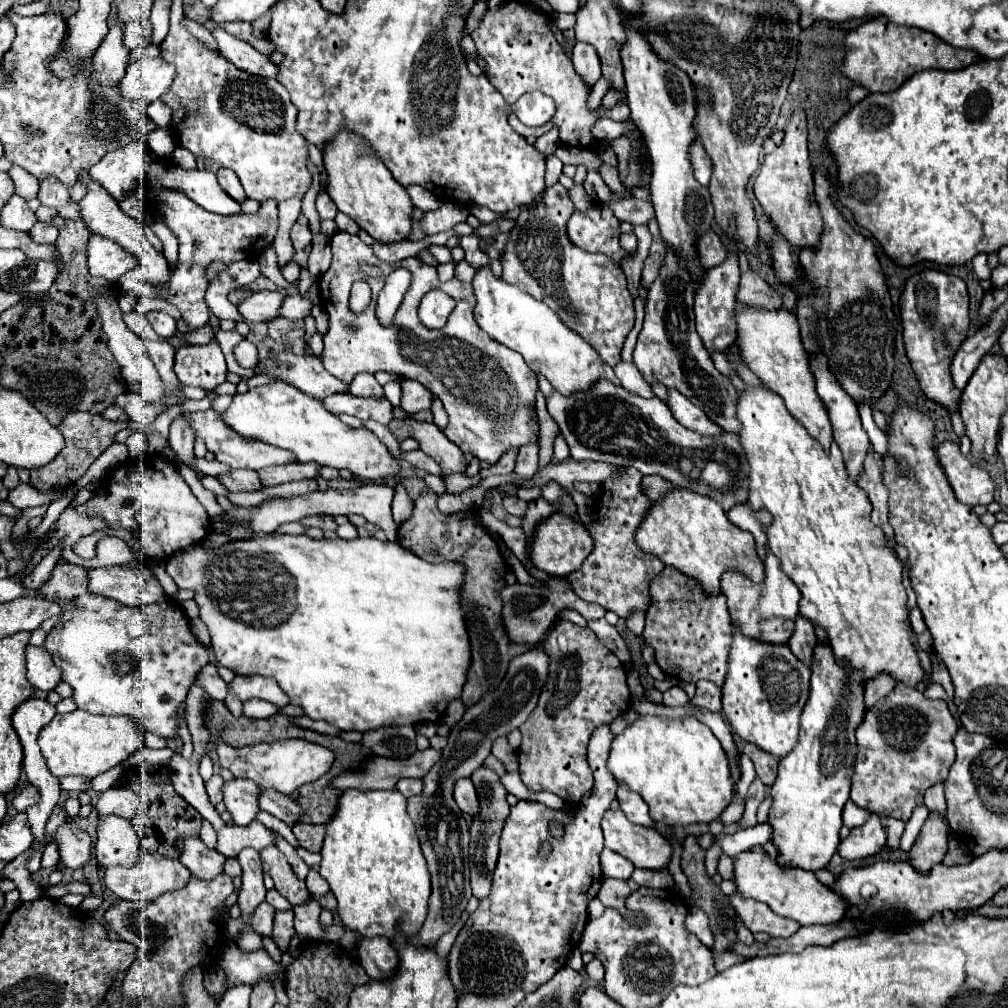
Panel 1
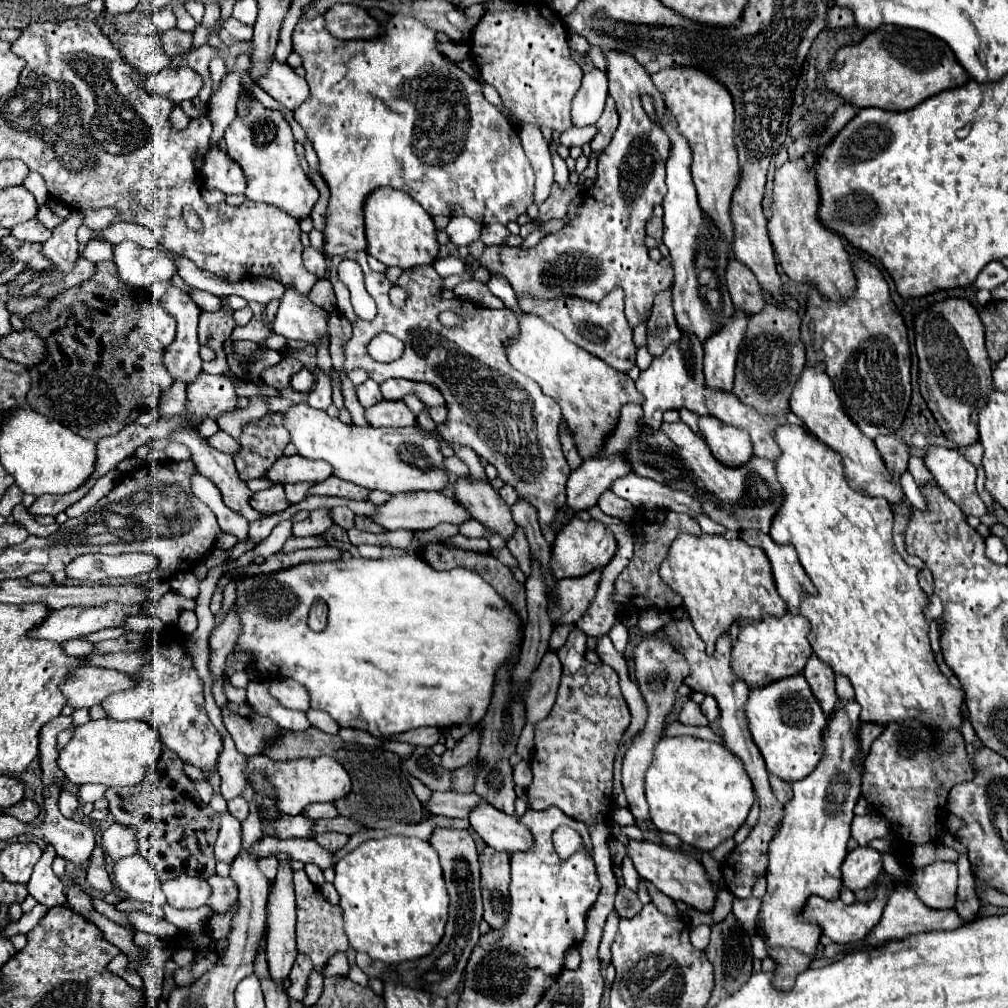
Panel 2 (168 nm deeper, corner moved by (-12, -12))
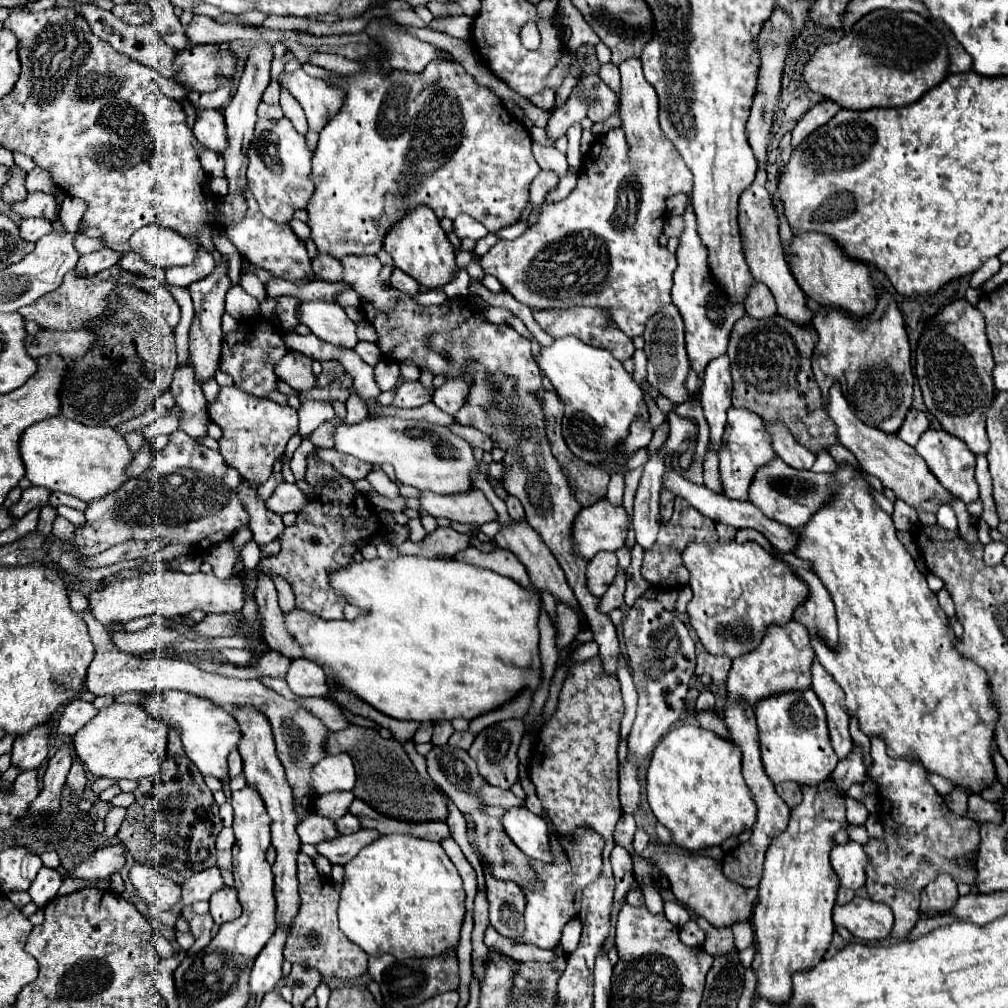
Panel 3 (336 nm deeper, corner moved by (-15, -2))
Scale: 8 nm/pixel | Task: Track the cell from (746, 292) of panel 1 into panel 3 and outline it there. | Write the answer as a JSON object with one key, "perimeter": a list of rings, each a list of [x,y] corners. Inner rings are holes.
{"perimeter":[[[745,315],[731,331],[727,355],[733,375],[733,407],[751,409],[765,421],[781,421],[807,449],[817,453],[837,443],[835,425],[821,405],[821,391],[811,371],[817,333],[811,325],[791,323],[783,315],[751,319]]]}

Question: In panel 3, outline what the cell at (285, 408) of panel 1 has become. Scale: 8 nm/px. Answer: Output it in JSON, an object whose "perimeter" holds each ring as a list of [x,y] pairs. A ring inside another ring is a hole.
{"perimeter":[[[377,417],[365,419],[355,425],[335,425],[335,449],[353,455],[371,465],[389,463],[395,469],[395,477],[403,485],[427,489],[433,493],[459,493],[471,487],[471,471],[477,467],[471,445],[453,435],[447,427],[429,425],[425,421],[407,421],[399,417]]]}

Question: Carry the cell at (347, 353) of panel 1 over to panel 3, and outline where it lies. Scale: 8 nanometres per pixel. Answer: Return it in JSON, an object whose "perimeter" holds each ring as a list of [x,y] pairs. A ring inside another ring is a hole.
{"perimeter":[[[345,255],[341,265],[343,283],[359,293],[359,309],[375,327],[377,347],[381,349],[383,357],[397,363],[409,361],[419,369],[427,369],[433,375],[445,375],[447,379],[461,375],[469,375],[473,379],[465,405],[453,417],[459,425],[469,425],[483,431],[495,447],[505,451],[503,487],[523,503],[527,523],[543,537],[545,545],[565,571],[567,583],[579,601],[579,609],[585,615],[589,629],[595,633],[595,641],[599,643],[603,667],[607,673],[615,673],[619,655],[617,629],[609,615],[597,611],[599,599],[585,587],[587,561],[579,559],[571,549],[571,525],[581,511],[581,503],[575,499],[575,493],[563,475],[563,467],[559,467],[555,455],[551,453],[551,445],[545,435],[545,411],[541,407],[541,399],[537,397],[537,393],[543,389],[543,381],[541,371],[533,361],[529,339],[519,335],[509,325],[495,325],[487,321],[467,303],[463,303],[463,307],[455,301],[445,301],[443,305],[433,307],[415,303],[407,293],[379,281],[383,265],[375,255]]]}

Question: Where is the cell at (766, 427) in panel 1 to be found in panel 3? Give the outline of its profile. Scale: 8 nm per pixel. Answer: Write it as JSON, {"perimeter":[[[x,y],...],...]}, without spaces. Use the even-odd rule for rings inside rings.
{"perimeter":[[[839,463],[837,469],[831,473],[831,481],[829,481],[829,491],[831,491],[831,501],[825,503],[823,507],[819,507],[819,511],[815,511],[815,515],[807,521],[807,525],[793,529],[799,537],[793,553],[807,561],[813,569],[813,573],[823,581],[823,585],[827,587],[827,591],[831,593],[831,599],[837,607],[837,621],[839,621],[839,643],[837,647],[827,647],[825,639],[821,637],[813,637],[811,645],[817,653],[819,663],[833,675],[833,679],[841,685],[841,689],[845,691],[845,709],[853,715],[857,715],[859,719],[859,727],[865,735],[869,737],[881,737],[887,743],[887,753],[893,757],[903,757],[909,755],[913,759],[919,759],[927,771],[943,775],[947,779],[951,779],[955,785],[965,785],[971,793],[979,793],[983,789],[985,783],[991,783],[995,779],[995,767],[991,761],[991,741],[993,741],[993,727],[995,727],[995,707],[993,707],[993,699],[991,699],[991,691],[987,685],[987,675],[985,671],[975,665],[973,661],[965,659],[957,649],[955,649],[955,635],[953,629],[949,627],[949,619],[947,615],[941,611],[939,603],[937,603],[937,595],[927,587],[925,575],[921,575],[921,571],[917,569],[913,557],[907,553],[907,549],[903,547],[903,543],[897,539],[897,529],[893,527],[891,515],[887,515],[875,501],[873,497],[873,487],[871,483],[863,477],[863,473],[859,469],[855,469],[849,463]]]}

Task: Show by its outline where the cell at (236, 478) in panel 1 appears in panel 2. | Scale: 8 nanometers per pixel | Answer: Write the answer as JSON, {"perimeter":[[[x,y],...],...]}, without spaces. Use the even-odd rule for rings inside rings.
{"perimeter":[[[274,485],[274,487],[266,489],[266,491],[254,493],[252,507],[256,511],[264,513],[264,515],[270,515],[270,513],[280,513],[280,511],[288,509],[290,507],[290,501],[286,499],[282,485]]]}

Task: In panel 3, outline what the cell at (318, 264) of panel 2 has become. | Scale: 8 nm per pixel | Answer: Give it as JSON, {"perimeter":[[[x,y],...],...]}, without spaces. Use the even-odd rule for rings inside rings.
{"perimeter":[[[319,253],[313,259],[313,273],[315,273],[317,279],[323,279],[323,281],[329,281],[329,283],[337,283],[337,281],[341,281],[343,267],[335,257]]]}

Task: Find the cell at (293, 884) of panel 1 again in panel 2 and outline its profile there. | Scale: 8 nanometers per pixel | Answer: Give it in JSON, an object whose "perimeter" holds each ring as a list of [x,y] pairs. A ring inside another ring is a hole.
{"perimeter":[[[294,871],[294,885],[296,885],[296,909],[298,909],[298,929],[296,929],[298,951],[306,953],[312,959],[314,969],[322,975],[330,957],[348,951],[348,939],[344,937],[342,929],[342,909],[338,905],[330,905],[320,893],[320,889],[310,883],[304,871]]]}

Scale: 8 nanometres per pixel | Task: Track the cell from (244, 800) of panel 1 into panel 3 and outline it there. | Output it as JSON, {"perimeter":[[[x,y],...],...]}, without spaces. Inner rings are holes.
{"perimeter":[[[315,811],[303,815],[301,823],[297,825],[297,835],[301,839],[301,843],[321,843],[321,841],[327,841],[327,839],[333,839],[337,837],[339,833],[335,831],[335,823],[327,817],[321,817],[317,815]]]}

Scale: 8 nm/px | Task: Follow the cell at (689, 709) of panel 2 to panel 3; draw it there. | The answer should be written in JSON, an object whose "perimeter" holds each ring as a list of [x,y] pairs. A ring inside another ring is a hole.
{"perimeter":[[[695,711],[695,717],[697,717],[701,727],[705,727],[709,731],[715,731],[721,737],[727,737],[727,729],[725,729],[723,719],[719,719],[713,711]]]}

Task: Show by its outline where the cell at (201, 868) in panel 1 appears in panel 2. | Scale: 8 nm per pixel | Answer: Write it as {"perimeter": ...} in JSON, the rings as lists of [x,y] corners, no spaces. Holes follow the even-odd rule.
{"perimeter":[[[214,875],[212,879],[208,879],[208,883],[212,887],[212,897],[208,899],[208,907],[214,913],[226,913],[226,911],[230,911],[230,907],[238,899],[238,889],[236,889],[236,885],[232,885],[230,877],[222,879],[222,877]]]}

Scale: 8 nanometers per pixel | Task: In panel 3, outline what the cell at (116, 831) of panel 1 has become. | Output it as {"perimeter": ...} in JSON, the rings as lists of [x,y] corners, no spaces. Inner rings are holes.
{"perimeter":[[[135,863],[131,867],[129,881],[145,903],[157,905],[159,909],[169,911],[181,899],[179,885],[171,883],[171,879],[159,875],[155,867],[147,867],[145,863]]]}

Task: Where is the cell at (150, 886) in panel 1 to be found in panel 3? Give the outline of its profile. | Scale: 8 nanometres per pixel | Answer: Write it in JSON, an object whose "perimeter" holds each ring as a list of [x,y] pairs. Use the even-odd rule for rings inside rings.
{"perimeter":[[[211,867],[205,871],[195,873],[191,879],[183,881],[181,885],[181,901],[173,909],[173,913],[181,913],[185,905],[191,905],[195,901],[207,901],[215,891],[223,887],[223,879],[219,873],[219,867]]]}

